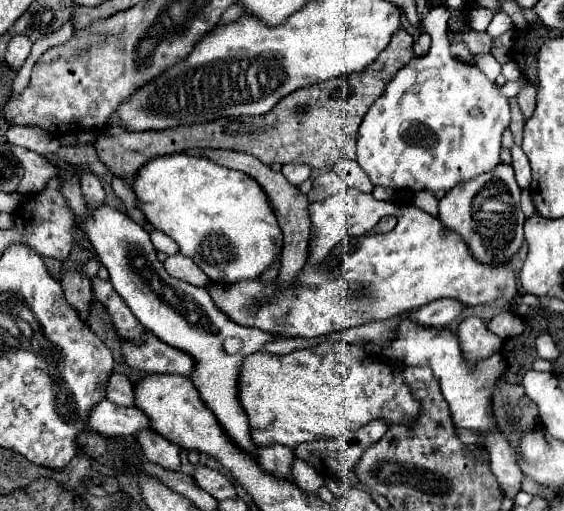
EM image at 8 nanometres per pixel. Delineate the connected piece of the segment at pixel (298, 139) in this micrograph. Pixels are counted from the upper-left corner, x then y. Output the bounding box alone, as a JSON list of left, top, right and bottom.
[94,29,414,177]

